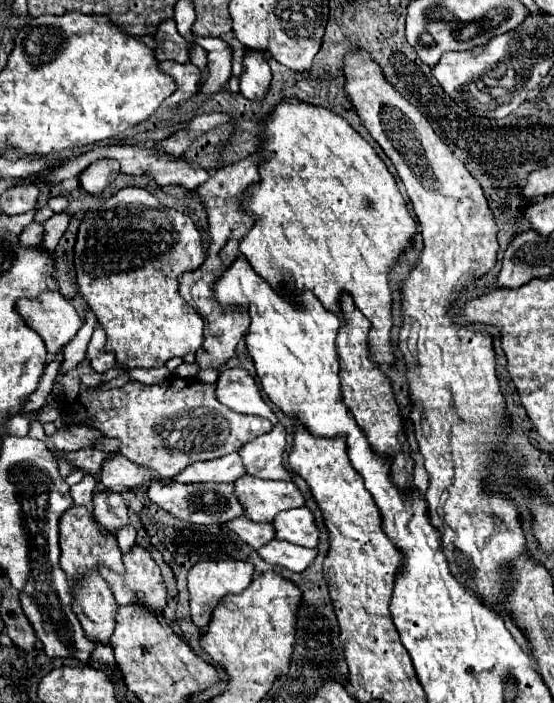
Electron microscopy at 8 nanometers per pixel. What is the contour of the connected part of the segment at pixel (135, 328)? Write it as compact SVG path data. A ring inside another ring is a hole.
M119 189L113 197L101 201L97 209L85 211L75 241L77 291L105 329L105 351L113 353L119 365L151 369L165 365L173 357L183 357L197 351L203 343L203 319L195 309L185 305L177 285L181 273L197 269L203 259L205 251L201 235L191 217L177 209L163 207L147 189Z

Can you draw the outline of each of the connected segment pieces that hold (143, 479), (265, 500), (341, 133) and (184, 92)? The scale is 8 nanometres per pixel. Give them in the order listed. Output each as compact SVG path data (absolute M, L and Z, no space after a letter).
M109 453L107 459L103 459L101 471L99 471L101 483L107 489L117 489L117 487L139 487L139 485L149 485L153 479L159 479L149 469L137 467L133 461L125 459L121 453Z
M243 475L233 483L233 487L245 515L259 523L271 521L285 509L303 507L303 495L291 481L263 481Z
M285 99L281 101L263 121L257 123L259 127L259 147L257 147L257 153L261 155L261 163L259 163L259 183L247 187L243 191L243 197L241 197L241 211L245 211L251 219L253 219L253 227L251 231L241 239L239 243L239 251L249 259L251 267L261 275L265 277L273 287L277 287L279 283L283 283L285 279L289 279L289 273L293 275L295 279L295 287L299 291L311 291L321 303L323 307L327 307L329 311L333 311L335 315L339 315L339 295L343 291L351 293L353 299L355 299L355 305L361 309L363 315L367 315L367 319L371 321L371 333L369 333L369 341L371 341L371 357L375 359L375 363L383 365L383 363L393 363L393 351L391 351L391 335L389 335L389 329L393 325L391 321L391 289L389 289L389 269L391 265L397 261L397 255L409 247L411 243L411 237L415 233L415 221L413 217L409 215L407 211L407 205L405 205L405 199L403 195L399 193L397 185L395 185L395 177L389 173L387 165L383 163L383 159L375 153L375 149L339 115L335 115L333 111L327 111L323 107L315 107L315 105L309 105L309 103L299 103L297 99Z
M163 61L159 63L159 69L169 75L177 89L171 97L167 97L167 101L171 103L181 103L181 101L187 101L189 97L193 97L197 91L199 91L199 79L201 79L201 73L195 65L191 63L175 63L175 61Z

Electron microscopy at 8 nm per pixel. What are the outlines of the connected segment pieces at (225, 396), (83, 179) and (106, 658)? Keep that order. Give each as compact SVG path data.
M223 369L217 379L217 399L237 413L253 413L277 423L275 413L263 401L255 379L245 369Z
M101 159L91 163L81 175L79 185L89 195L101 195L119 175L119 163L113 159Z
M97 643L97 647L95 647L95 651L93 651L91 657L93 657L95 661L101 661L101 663L107 663L107 665L117 667L115 657L113 657L113 649L111 649L109 645L101 645L101 643Z

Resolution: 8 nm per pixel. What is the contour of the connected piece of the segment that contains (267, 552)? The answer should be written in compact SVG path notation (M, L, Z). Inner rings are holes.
M273 539L271 543L257 549L257 553L263 561L267 561L271 565L279 565L279 567L299 573L311 565L311 561L317 555L317 549L307 549L307 547L299 547L295 543Z

